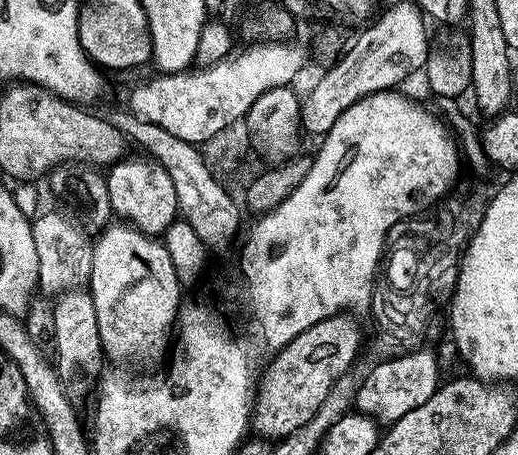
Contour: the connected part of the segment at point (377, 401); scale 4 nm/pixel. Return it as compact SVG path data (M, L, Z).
M410 350L399 358L378 362L370 371L365 371L354 397L353 409L379 424L392 424L400 420L400 416L408 416L412 408L420 408L424 400L438 391L439 385L437 356L430 350Z

